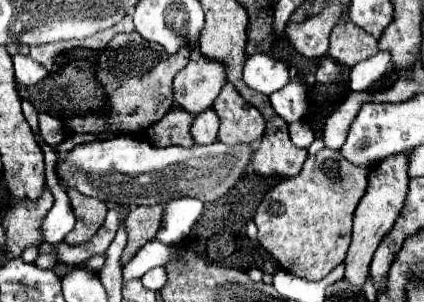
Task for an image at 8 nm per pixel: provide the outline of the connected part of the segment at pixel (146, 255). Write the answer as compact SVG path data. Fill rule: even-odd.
M151 240L122 269L122 276L124 280L133 279L135 276L143 276L149 268L167 266L169 262L177 262L177 260L179 260L179 246L165 246L159 240Z

